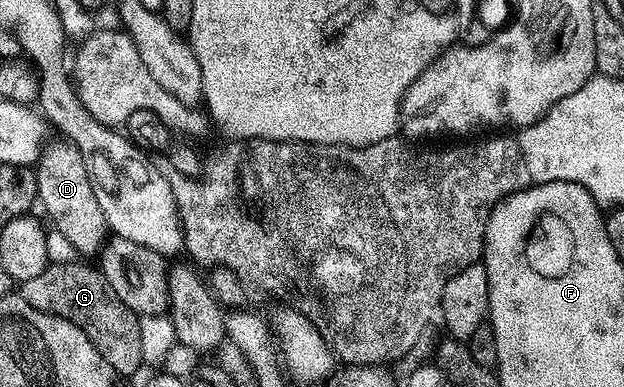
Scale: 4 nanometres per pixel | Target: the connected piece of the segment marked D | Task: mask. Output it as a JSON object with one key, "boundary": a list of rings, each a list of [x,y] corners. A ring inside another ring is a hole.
{"boundary":[[[64,142],[60,146],[51,145],[35,163],[34,169],[38,202],[41,207],[44,205],[51,225],[70,240],[77,255],[99,255],[110,231],[106,216],[98,204],[98,196],[94,196],[90,172],[86,172],[86,160],[82,160],[80,149]]]}

